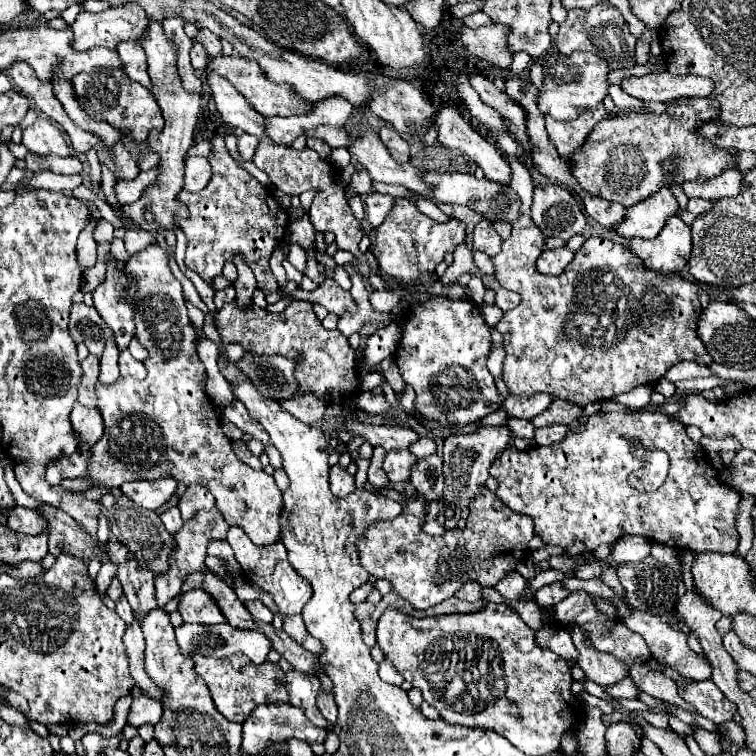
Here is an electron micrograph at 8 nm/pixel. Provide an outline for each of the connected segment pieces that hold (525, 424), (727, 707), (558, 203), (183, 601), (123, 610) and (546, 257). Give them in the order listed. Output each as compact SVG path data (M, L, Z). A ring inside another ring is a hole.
M509 417L507 425L509 425L509 429L513 431L513 437L527 437L527 439L531 439L533 433L535 433L535 427L533 427L533 423L531 423L529 419Z
M711 680L689 681L679 693L679 697L693 705L695 711L715 725L727 723L733 719L737 713L737 707L731 703L721 692L721 690Z
M543 185L533 191L531 219L545 237L571 239L585 227L585 215L573 193L561 185Z
M193 589L193 591L183 593L179 597L177 611L181 613L185 623L215 625L215 623L223 623L225 621L225 617L223 617L221 609L217 607L215 599L211 599L211 595L207 595L201 589Z
M121 595L121 597L115 601L115 611L121 615L121 619L123 619L127 625L131 625L133 613L131 613L131 607L129 607L129 603L127 603L125 595Z
M567 247L543 251L535 261L535 269L543 275L561 275L563 269L571 263L571 259L573 259L573 253Z

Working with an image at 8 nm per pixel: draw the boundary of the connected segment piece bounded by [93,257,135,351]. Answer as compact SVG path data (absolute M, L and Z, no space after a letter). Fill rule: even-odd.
M109 257L105 263L107 277L93 291L93 307L101 319L113 329L119 349L127 349L129 341L135 335L133 307L125 297L135 297L135 287L131 287L131 277L125 269L117 267L117 261Z

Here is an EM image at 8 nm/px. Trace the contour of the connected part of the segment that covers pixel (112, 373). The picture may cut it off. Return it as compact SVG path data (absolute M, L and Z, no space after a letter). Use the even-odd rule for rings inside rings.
M107 339L105 351L101 355L101 375L99 375L101 383L115 383L119 379L117 357L119 357L119 349L115 347L115 341Z

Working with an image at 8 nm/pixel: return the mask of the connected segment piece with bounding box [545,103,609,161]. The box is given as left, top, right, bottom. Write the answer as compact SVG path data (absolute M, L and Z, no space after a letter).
M599 103L593 111L581 111L579 117L573 121L555 121L547 115L545 125L547 125L549 139L551 139L553 147L557 149L557 153L561 155L561 159L571 161L573 153L585 143L587 135L593 131L593 127L601 119L607 119L607 117L609 117L609 113L605 111L603 103Z

